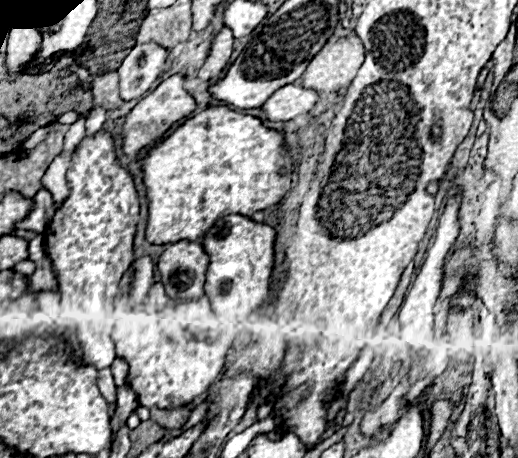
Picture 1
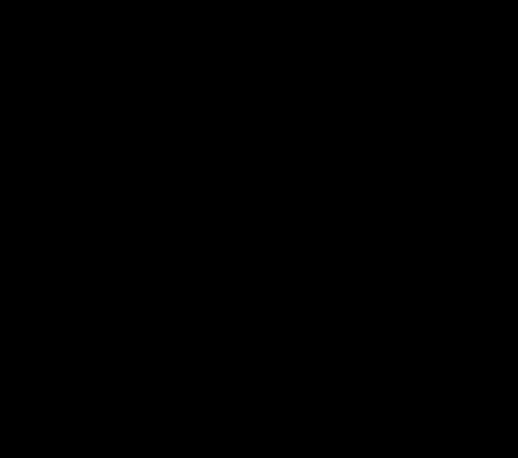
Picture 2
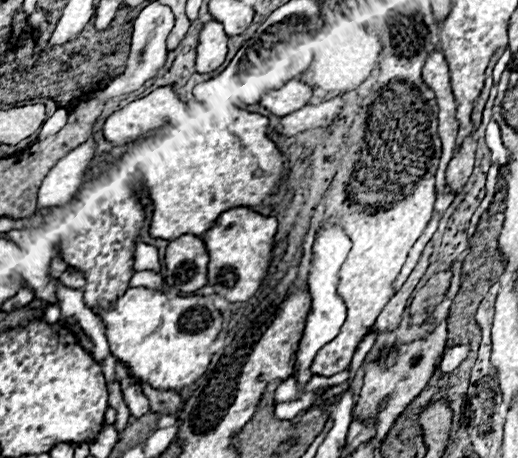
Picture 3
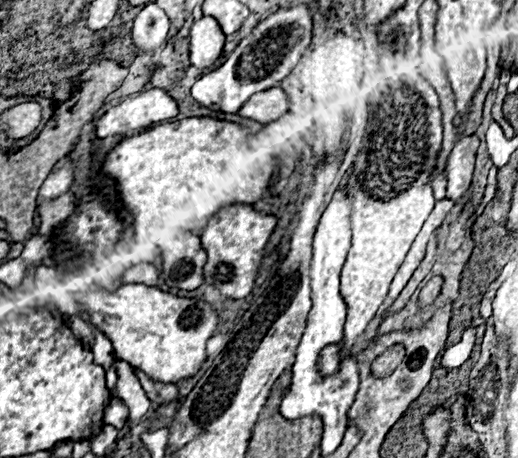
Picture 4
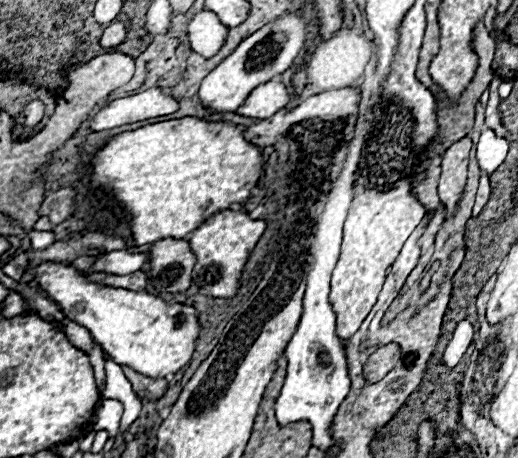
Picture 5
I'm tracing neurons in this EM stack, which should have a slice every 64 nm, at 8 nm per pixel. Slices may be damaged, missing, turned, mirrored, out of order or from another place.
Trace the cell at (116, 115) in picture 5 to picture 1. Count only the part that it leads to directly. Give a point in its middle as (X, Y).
(169, 104)

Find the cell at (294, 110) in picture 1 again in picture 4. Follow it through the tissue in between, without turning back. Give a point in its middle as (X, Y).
(263, 107)

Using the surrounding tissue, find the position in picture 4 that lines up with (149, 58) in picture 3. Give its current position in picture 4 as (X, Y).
(148, 59)

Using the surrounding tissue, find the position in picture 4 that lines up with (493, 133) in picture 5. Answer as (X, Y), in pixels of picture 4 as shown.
(500, 129)

